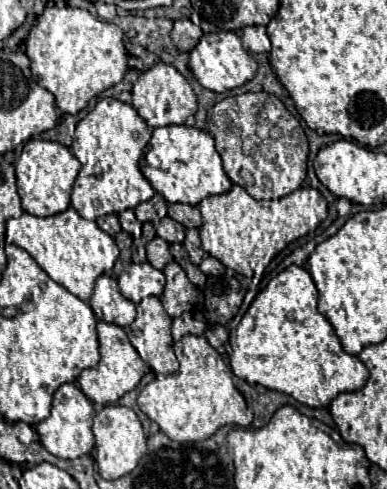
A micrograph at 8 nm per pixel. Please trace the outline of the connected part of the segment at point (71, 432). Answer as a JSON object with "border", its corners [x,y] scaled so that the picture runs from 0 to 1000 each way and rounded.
{"border":[[[171,783],[140,804],[134,845],[124,857],[93,869],[93,885],[103,894],[103,906],[134,930],[155,939],[202,939],[212,930],[227,930],[243,918],[238,853],[243,853],[243,836],[238,824],[222,816],[222,808],[191,783]]]}

